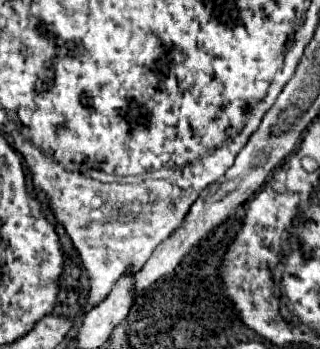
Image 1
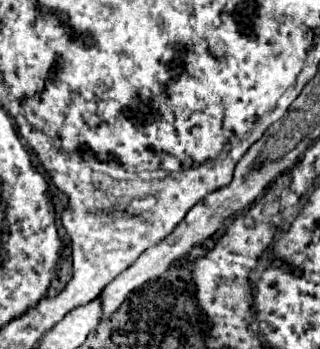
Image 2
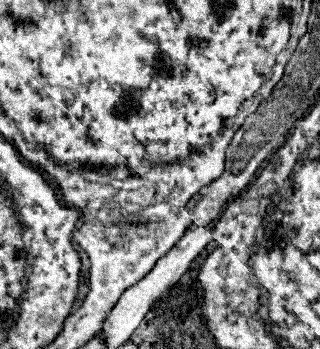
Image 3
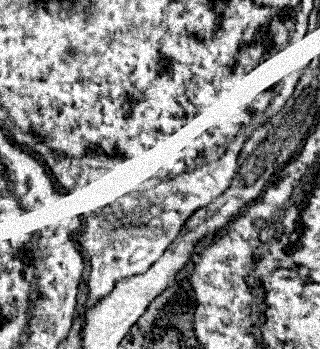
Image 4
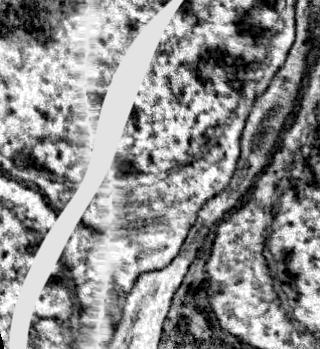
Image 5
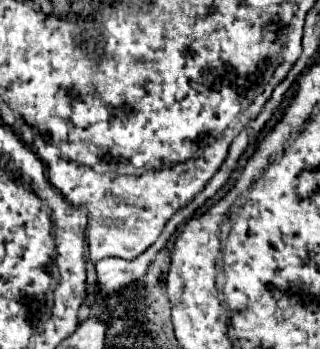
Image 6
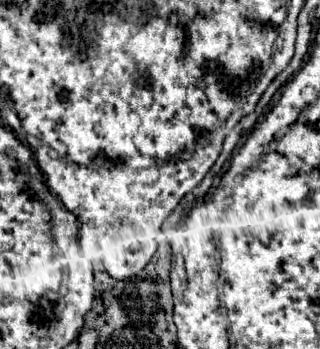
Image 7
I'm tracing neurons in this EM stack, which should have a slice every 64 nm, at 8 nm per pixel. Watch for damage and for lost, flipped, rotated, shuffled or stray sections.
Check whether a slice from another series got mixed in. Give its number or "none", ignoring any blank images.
none

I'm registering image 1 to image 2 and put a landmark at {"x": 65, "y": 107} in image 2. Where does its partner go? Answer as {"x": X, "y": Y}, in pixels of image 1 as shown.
{"x": 58, "y": 119}

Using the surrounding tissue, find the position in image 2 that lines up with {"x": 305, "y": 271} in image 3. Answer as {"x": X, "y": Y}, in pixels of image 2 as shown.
{"x": 298, "y": 294}

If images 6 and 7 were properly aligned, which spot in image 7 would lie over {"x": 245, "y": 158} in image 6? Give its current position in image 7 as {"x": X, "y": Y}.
{"x": 240, "y": 160}

